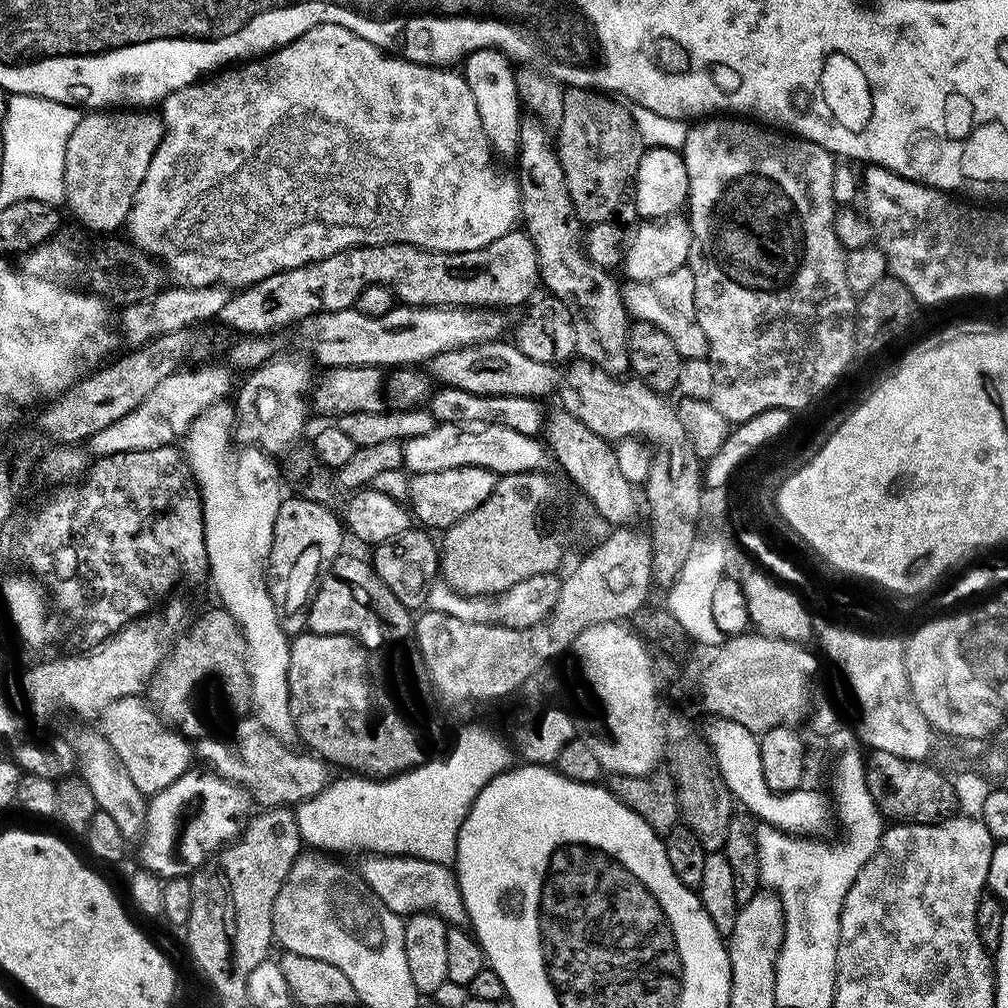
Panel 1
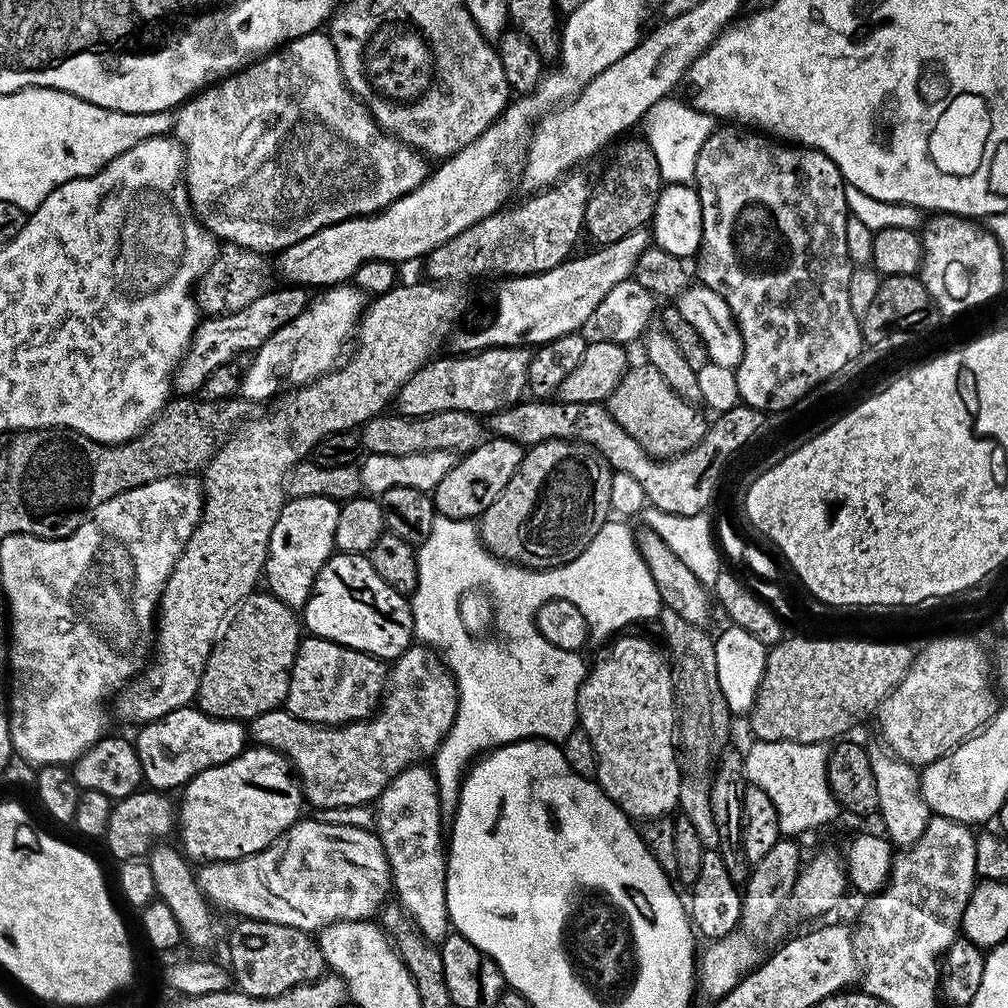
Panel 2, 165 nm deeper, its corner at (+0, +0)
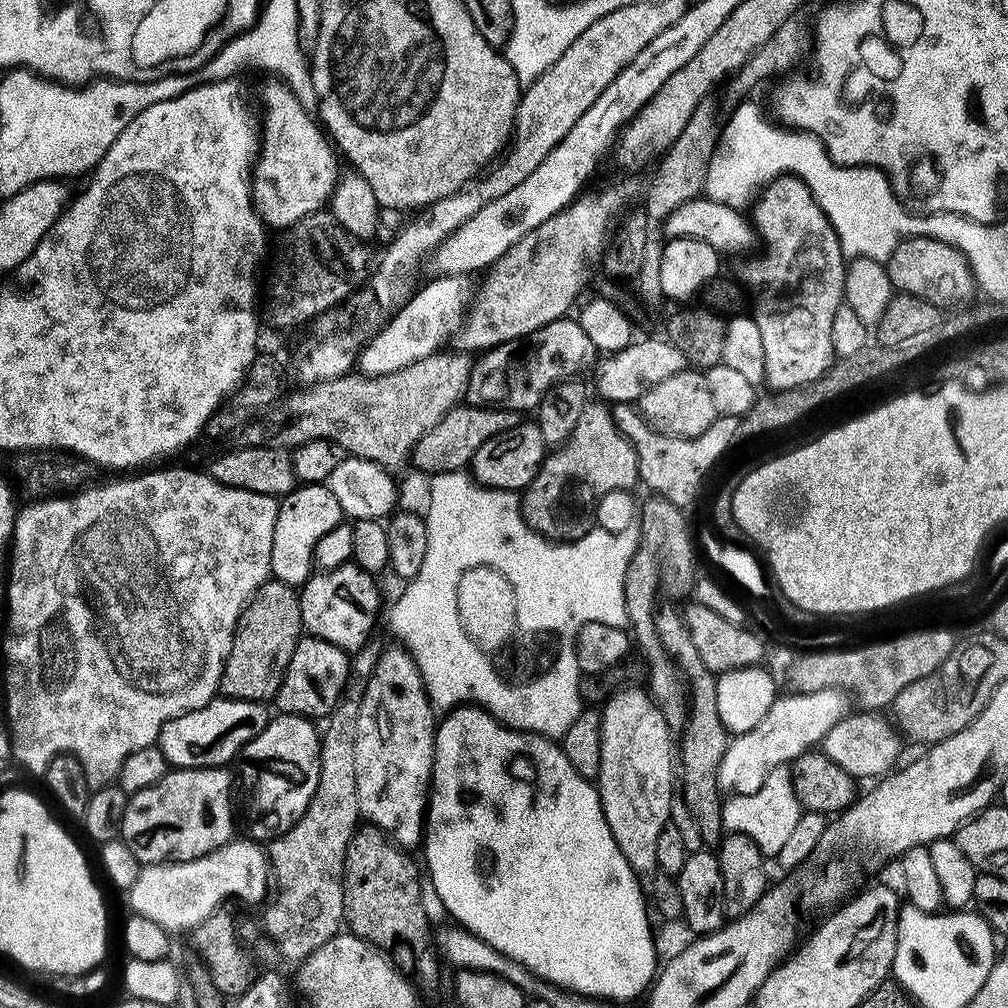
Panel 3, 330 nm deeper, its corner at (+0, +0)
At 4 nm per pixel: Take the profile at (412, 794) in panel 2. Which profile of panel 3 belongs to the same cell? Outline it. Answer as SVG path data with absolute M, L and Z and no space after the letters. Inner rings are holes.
M403 647L381 651L372 669L362 704L358 706L354 734L354 774L358 786L358 806L367 823L381 828L384 835L405 850L419 845L424 839L424 821L428 810L428 794L432 787L432 759L436 753L437 717L424 693L424 683L412 655Z

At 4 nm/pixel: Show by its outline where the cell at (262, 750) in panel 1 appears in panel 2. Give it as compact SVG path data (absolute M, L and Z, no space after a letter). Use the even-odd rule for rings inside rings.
M413 646L405 650L398 659L391 661L386 676L386 687L378 711L366 720L353 724L329 726L311 724L302 718L294 718L283 707L258 714L250 721L250 736L261 748L272 748L288 757L293 773L300 781L300 790L305 801L316 808L359 808L371 805L380 799L382 790L402 770L417 762L429 759L447 737L455 720L457 705L456 682L443 659L427 646Z

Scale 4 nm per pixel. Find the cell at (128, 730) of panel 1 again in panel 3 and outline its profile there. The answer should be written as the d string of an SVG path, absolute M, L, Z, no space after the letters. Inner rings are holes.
M214 699L205 708L170 718L170 722L162 726L158 747L173 769L231 765L231 760L235 756L237 759L244 747L268 725L270 712L264 708L267 707L258 700Z

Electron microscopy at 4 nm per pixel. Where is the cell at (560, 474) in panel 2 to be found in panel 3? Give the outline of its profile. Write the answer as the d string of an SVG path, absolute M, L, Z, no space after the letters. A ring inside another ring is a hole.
M589 402L584 405L582 415L578 417L578 426L572 431L570 438L566 438L564 444L553 447L545 455L536 476L523 489L519 497L520 513L526 523L544 539L571 542L592 531L596 522L596 503L607 492L635 489L639 479L636 451L632 443L620 433L618 426L614 426L611 407L604 402Z

